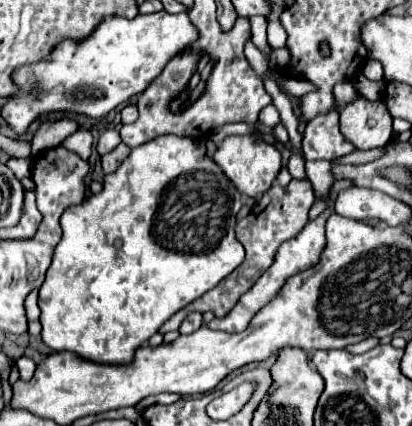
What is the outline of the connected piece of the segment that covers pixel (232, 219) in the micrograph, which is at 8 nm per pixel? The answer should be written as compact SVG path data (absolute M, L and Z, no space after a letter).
M164 135L158 139L148 141L146 145L140 145L132 149L128 159L122 161L122 165L104 177L104 187L100 193L86 197L80 205L68 207L62 215L62 241L58 243L54 251L54 261L50 265L50 271L46 275L46 281L40 287L40 299L38 305L42 309L40 321L42 321L42 341L54 349L54 351L74 351L84 359L98 361L98 363L130 363L134 357L134 351L148 341L160 325L164 325L176 311L192 303L194 299L202 297L206 291L216 287L226 275L230 275L242 261L244 261L244 247L236 239L234 227L238 223L238 213L244 205L242 193L232 185L232 181L222 175L222 169L206 155L206 139L190 139L190 137L174 137L174 135Z

